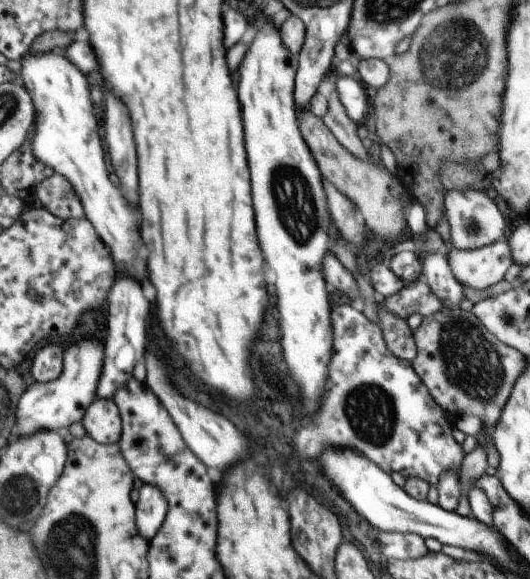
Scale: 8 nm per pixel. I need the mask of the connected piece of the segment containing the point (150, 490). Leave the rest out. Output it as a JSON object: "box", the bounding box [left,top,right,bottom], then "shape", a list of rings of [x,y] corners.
{"box":[136,484,170,542],"shape":[[[144,484],[136,506],[138,506],[138,528],[142,530],[142,536],[152,542],[164,528],[164,522],[170,512],[170,502],[160,490],[160,486]]]}

